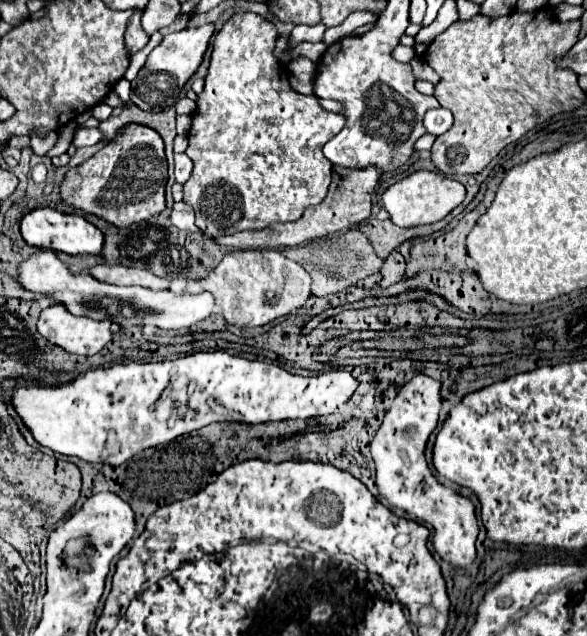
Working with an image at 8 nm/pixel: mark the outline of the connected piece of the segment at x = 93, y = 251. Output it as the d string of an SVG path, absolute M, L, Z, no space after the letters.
M36 207L30 213L26 213L20 221L20 231L22 237L28 245L40 247L40 249L52 249L52 251L62 251L68 255L78 255L78 253L90 253L90 255L100 255L104 237L102 233L88 223L80 215L66 215L50 207Z

